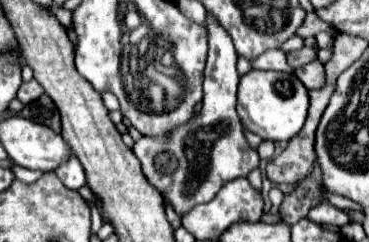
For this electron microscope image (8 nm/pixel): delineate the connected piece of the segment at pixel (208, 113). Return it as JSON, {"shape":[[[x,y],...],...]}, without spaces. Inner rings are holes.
{"shape":[[[207,16],[207,32],[209,56],[203,82],[203,108],[189,122],[171,128],[165,136],[141,136],[133,144],[133,152],[143,166],[145,178],[161,192],[163,202],[169,204],[177,216],[185,216],[197,204],[213,200],[227,182],[235,178],[247,178],[247,174],[259,166],[259,156],[247,144],[241,120],[235,112],[239,84],[239,74],[235,68],[237,52],[221,24],[213,24],[213,16]],[[159,154],[161,168],[157,166]]]}

